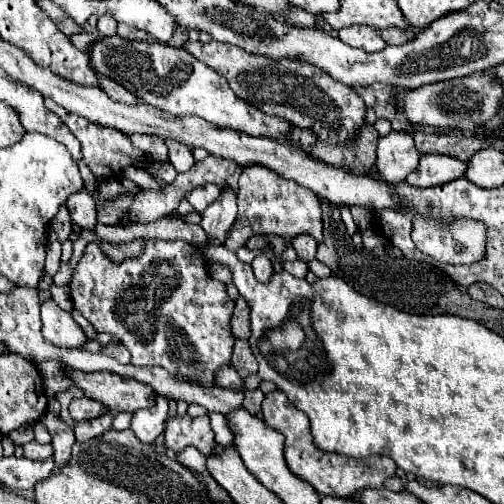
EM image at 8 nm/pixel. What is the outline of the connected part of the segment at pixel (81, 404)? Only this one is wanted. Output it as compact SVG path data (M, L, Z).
M76 398L70 404L70 416L74 420L92 420L106 412L106 406L92 398Z

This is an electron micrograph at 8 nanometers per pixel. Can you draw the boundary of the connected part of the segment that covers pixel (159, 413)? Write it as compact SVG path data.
M156 396L156 402L150 409L140 409L132 414L130 430L142 442L155 444L156 439L164 432L164 422L168 418L168 398Z

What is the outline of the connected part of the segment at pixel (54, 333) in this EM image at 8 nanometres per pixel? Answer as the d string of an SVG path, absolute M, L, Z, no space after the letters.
M54 300L42 304L42 334L48 342L66 348L80 348L88 342L86 332L72 314L64 312Z

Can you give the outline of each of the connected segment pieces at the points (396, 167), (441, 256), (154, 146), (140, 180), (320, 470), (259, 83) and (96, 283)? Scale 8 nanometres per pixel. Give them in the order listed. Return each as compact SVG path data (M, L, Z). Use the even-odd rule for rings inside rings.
M390 130L386 136L378 138L378 158L376 170L382 180L398 184L416 168L420 154L414 146L412 132Z
M414 216L414 230L412 240L416 242L418 250L432 256L438 262L446 264L472 264L478 262L484 254L484 236L486 226L478 224L476 220L452 220L448 226L444 226L440 220L426 220L420 216Z
M132 136L132 142L144 150L144 154L148 154L154 160L166 162L168 160L168 148L164 144L162 138L152 138L152 136Z
M129 166L124 170L125 178L135 182L141 189L144 190L159 190L160 184L155 179L146 173L145 170L136 169L133 166Z
M274 390L264 396L262 402L262 414L264 422L270 424L270 428L282 432L286 436L284 440L284 460L290 468L292 474L298 478L306 480L318 494L324 496L338 496L338 498L348 498L358 490L364 488L384 488L384 480L388 476L394 476L396 464L388 456L368 456L368 458L348 458L342 454L328 454L328 452L318 452L314 448L314 442L310 440L310 424L306 420L306 414L302 414L298 408L290 404L284 392Z
M188 40L184 50L222 74L236 96L242 96L256 108L262 108L262 112L286 116L286 120L298 128L312 128L324 144L338 146L350 140L364 124L366 106L362 98L350 86L330 80L326 72L318 72L318 68L310 68L310 64L298 64L298 60L266 60L264 56L248 54L238 46L218 40L210 40L206 44L200 40Z
M148 240L146 252L142 256L128 258L120 264L110 262L96 244L88 244L70 280L70 294L76 310L80 310L98 332L116 334L130 350L132 364L140 368L160 364L182 380L194 380L212 386L214 372L220 366L230 364L232 346L236 342L234 334L230 332L234 300L230 300L222 282L210 278L198 248L184 240Z

